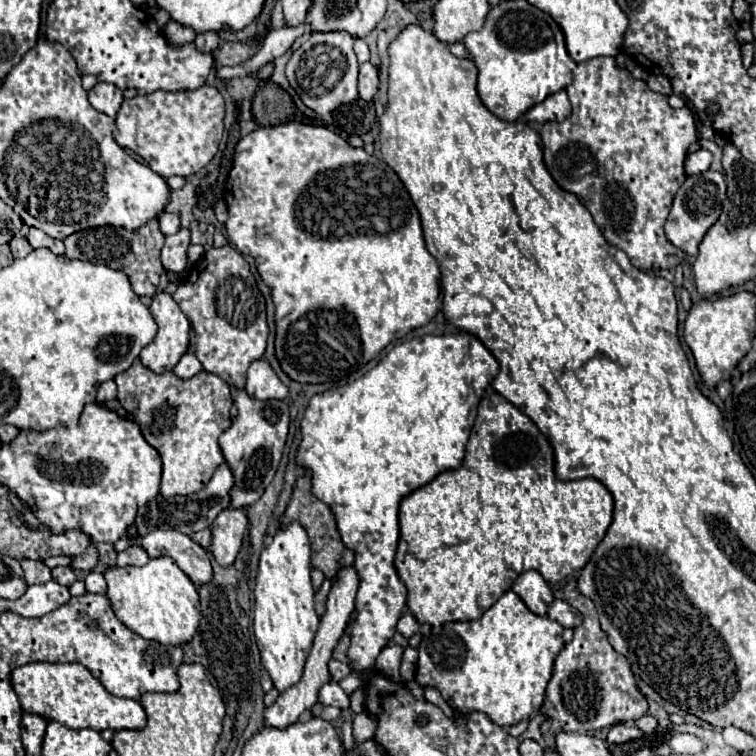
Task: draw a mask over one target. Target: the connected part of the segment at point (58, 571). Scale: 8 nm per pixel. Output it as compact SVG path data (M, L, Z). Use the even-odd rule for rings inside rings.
M56 567L56 569L52 569L52 579L56 583L60 583L60 585L70 587L76 581L76 575L74 575L74 571L70 567Z

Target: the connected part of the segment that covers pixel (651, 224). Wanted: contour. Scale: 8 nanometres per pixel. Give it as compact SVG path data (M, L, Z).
M596 57L596 59L590 59L590 61L584 61L584 63L578 63L576 69L574 69L574 81L566 87L566 93L570 97L570 103L572 103L572 115L562 121L562 123L546 123L540 131L540 137L542 137L542 145L544 145L544 165L548 169L548 173L552 175L552 179L568 193L576 195L580 199L580 203L592 213L596 225L600 227L602 235L606 237L606 241L618 249L622 249L634 267L642 269L642 271L658 271L658 269L672 269L676 265L680 265L684 261L684 251L674 247L668 239L666 239L666 233L664 233L664 223L666 223L666 217L670 213L670 207L672 207L672 201L674 201L674 195L676 191L680 189L680 185L684 183L686 179L686 173L684 173L684 161L686 161L686 155L688 155L688 147L698 141L698 131L696 131L696 121L694 121L694 115L690 111L690 107L682 107L682 109L672 109L668 105L668 97L662 95L662 93L656 93L652 91L644 81L640 79L634 79L630 75L628 69L618 69L614 59L612 57Z

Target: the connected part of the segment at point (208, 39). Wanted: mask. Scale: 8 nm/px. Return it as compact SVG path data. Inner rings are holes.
M200 33L194 41L198 51L202 53L212 53L214 47L218 47L218 33Z

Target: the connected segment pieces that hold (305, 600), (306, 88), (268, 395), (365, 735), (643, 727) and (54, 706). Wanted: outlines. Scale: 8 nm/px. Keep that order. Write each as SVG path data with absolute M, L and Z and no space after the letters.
M290 523L280 529L272 543L262 551L256 577L256 609L254 633L260 649L262 665L268 671L274 687L284 693L302 677L306 657L312 649L312 639L318 631L318 615L314 611L314 587L310 581L310 541L300 523Z
M346 31L312 33L290 57L286 65L286 77L290 87L300 95L300 99L318 115L326 115L344 103L358 99L358 61L354 53L354 37Z
M258 359L248 367L248 379L244 391L252 399L286 399L288 389L272 371L266 359Z
M368 711L358 713L354 719L354 739L362 743L366 739L372 739L374 733L376 733L376 717L370 715Z
M642 715L642 719L636 719L636 727L640 731L644 731L646 735L652 735L656 731L656 725L658 725L658 721L652 715Z
M28 663L10 673L10 683L26 713L62 723L70 729L142 729L146 713L134 699L122 699L108 693L92 673L80 663Z

